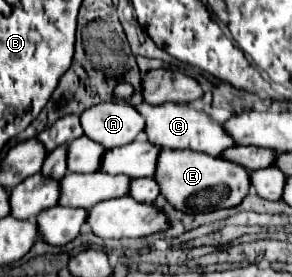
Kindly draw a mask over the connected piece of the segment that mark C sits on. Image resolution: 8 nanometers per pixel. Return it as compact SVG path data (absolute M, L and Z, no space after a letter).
M147 102L139 104L137 110L145 116L145 134L151 144L159 148L179 148L179 150L199 150L211 156L221 156L227 148L235 146L233 138L223 130L223 124L215 122L207 112L195 110L187 104L161 104L161 106L151 106Z

